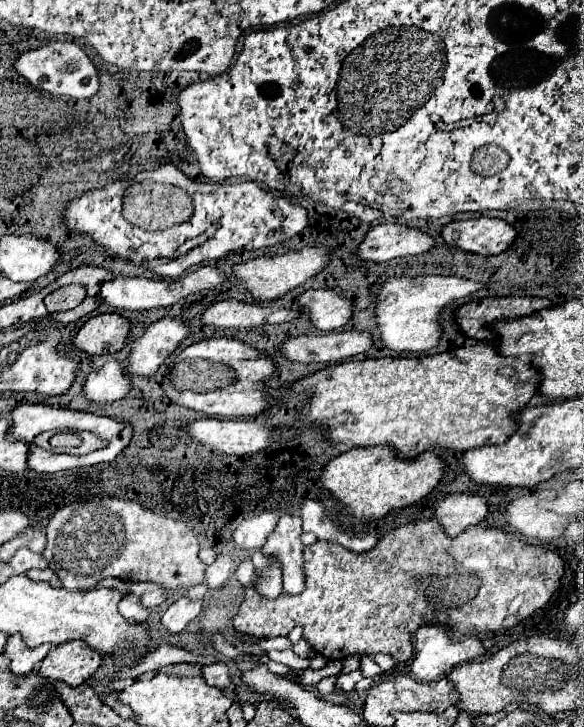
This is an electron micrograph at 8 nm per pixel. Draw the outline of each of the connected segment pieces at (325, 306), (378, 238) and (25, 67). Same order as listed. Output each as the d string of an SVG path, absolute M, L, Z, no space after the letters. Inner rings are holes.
M310 289L298 297L298 303L310 313L314 327L322 331L340 329L352 317L352 305L332 289Z
M386 223L386 225L374 227L364 237L358 249L358 257L380 263L380 261L396 259L396 257L420 255L424 251L430 251L432 247L434 247L434 241L428 233L406 227L406 225Z
M56 41L48 43L42 49L36 51L26 51L18 55L14 61L14 67L38 89L44 89L54 95L68 95L72 99L88 99L96 95L100 83L98 83L98 71L88 59L88 55L74 45L72 41Z

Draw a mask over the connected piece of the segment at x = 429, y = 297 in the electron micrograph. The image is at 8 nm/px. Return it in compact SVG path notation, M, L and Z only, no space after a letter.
M426 275L426 277L400 277L400 279L388 279L378 291L378 327L380 327L380 337L384 345L392 351L398 353L424 353L432 347L436 347L442 339L442 311L444 307L452 305L456 299L472 295L482 289L482 283L462 279L462 277L436 277L436 275Z

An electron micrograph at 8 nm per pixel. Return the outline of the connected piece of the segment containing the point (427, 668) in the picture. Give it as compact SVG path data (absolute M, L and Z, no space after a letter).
M424 625L414 633L414 661L410 665L412 675L422 681L422 683L430 683L436 681L440 677L444 677L448 671L452 671L454 667L462 665L462 663L470 663L480 659L482 655L486 655L486 649L482 645L482 641L478 637L464 637L464 639L456 639L452 635L448 635L448 631L444 627L438 625Z

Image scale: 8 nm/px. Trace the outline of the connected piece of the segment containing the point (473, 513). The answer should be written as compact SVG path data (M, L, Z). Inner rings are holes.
M466 493L448 495L446 499L438 501L434 507L436 519L440 521L440 525L444 527L444 531L450 537L456 537L466 527L482 521L486 511L488 511L488 507L482 497L466 495Z

